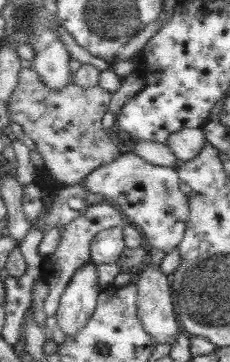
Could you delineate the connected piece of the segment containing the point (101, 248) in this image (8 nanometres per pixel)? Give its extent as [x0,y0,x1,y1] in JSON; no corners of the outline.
[92,227,128,264]

